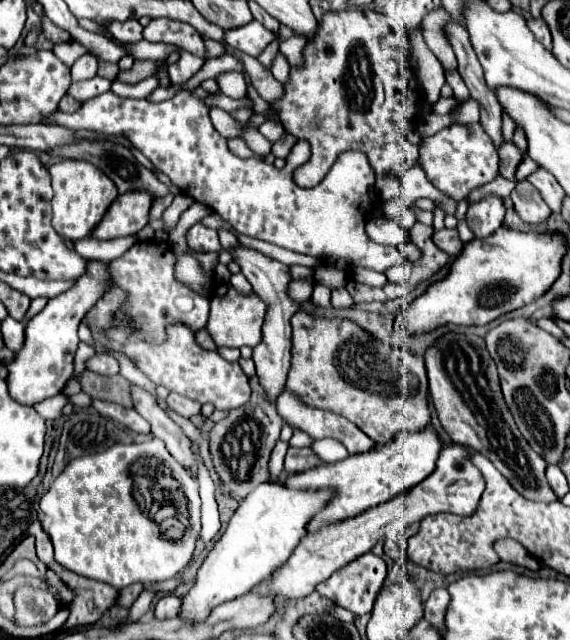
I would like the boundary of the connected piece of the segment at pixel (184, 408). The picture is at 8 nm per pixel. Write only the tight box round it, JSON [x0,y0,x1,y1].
[168,393,202,417]

